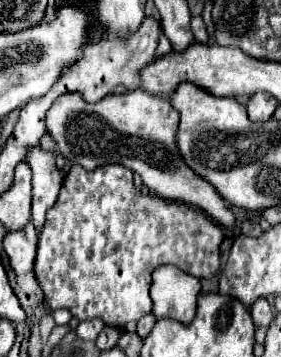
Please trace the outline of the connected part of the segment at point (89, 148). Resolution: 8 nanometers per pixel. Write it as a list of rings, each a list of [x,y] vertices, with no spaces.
[[[135,89],[121,95],[107,95],[97,103],[87,103],[79,93],[61,95],[45,115],[47,133],[57,145],[57,153],[67,163],[77,163],[87,171],[107,163],[119,163],[141,175],[143,185],[165,199],[179,199],[187,205],[203,209],[215,223],[233,227],[235,219],[229,205],[215,193],[215,189],[197,177],[179,157],[175,147],[175,131],[179,115],[169,99]]]

